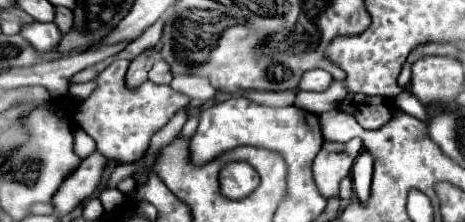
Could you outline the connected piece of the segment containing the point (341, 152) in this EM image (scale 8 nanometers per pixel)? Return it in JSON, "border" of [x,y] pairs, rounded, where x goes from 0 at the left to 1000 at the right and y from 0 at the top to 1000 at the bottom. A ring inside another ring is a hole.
{"border":[[[761,622],[744,649],[697,640],[675,721],[675,811],[692,883],[727,883],[727,829],[753,784],[757,730],[778,667],[778,631]]]}

